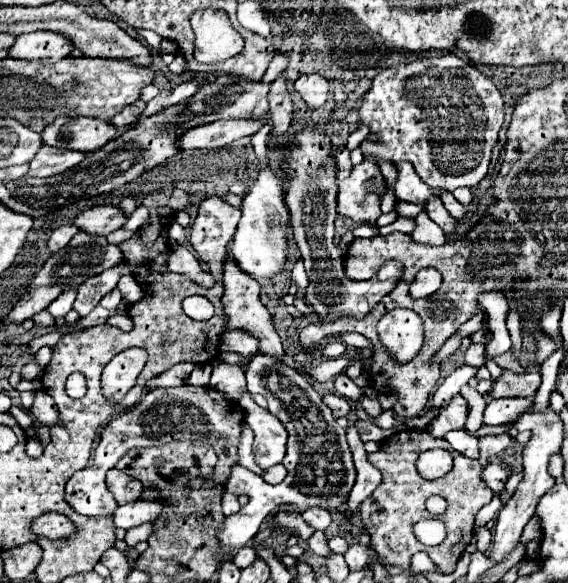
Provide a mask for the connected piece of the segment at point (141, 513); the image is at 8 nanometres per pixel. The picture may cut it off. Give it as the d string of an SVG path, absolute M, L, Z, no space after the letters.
M134 501L134 503L118 507L112 517L116 527L132 529L134 525L154 521L154 517L158 517L156 511L158 511L158 501Z

